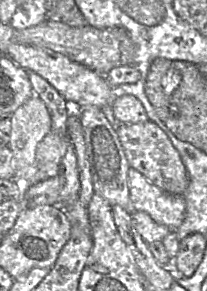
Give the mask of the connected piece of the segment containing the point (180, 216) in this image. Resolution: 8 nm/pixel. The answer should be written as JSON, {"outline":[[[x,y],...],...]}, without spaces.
{"outline":[[[132,168],[128,173],[128,184],[134,212],[145,212],[156,223],[178,230],[186,217],[184,196],[164,192]]]}

